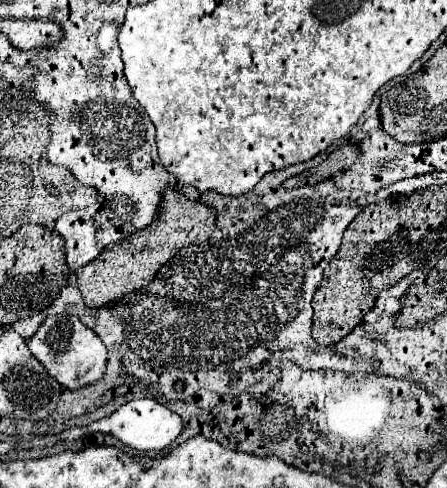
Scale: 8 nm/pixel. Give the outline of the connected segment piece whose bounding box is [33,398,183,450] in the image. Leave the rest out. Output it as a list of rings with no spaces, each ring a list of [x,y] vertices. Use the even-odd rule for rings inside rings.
[[[141,398],[141,400],[131,400],[127,404],[123,404],[117,412],[113,412],[111,416],[93,422],[85,428],[71,428],[65,430],[61,434],[53,434],[53,436],[43,436],[43,438],[35,438],[33,440],[33,448],[37,446],[53,446],[57,442],[73,442],[79,438],[85,438],[89,434],[101,432],[101,434],[111,434],[117,440],[121,440],[125,446],[135,448],[135,450],[163,450],[167,446],[171,446],[171,442],[181,434],[181,418],[177,414],[173,414],[169,408],[165,408],[163,404],[151,400],[151,398]]]

